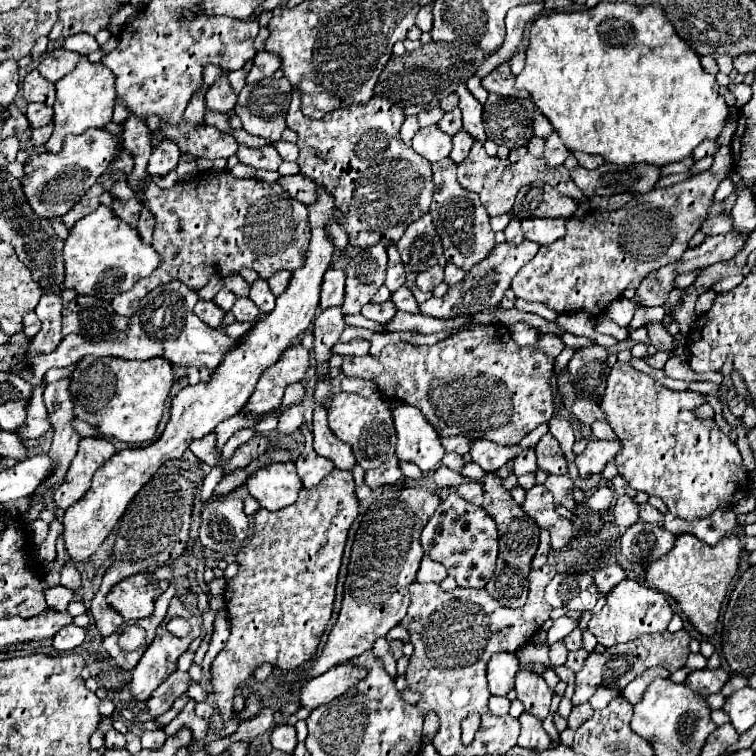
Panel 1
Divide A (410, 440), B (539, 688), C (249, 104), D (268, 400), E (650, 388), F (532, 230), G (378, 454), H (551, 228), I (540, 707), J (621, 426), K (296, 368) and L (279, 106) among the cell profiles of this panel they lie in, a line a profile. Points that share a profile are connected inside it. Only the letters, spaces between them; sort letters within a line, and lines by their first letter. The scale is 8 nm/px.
A
B I
C L
D K
E J
F H
G

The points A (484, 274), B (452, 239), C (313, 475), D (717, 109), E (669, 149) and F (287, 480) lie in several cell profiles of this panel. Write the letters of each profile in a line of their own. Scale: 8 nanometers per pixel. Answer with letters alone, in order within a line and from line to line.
A
B
C
D E
F

